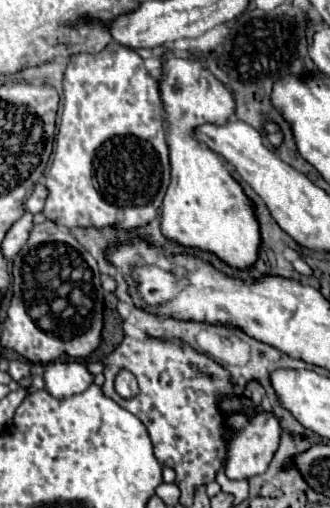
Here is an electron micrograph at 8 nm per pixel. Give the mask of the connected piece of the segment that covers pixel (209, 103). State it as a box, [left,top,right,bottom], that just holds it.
[160,52,258,268]

